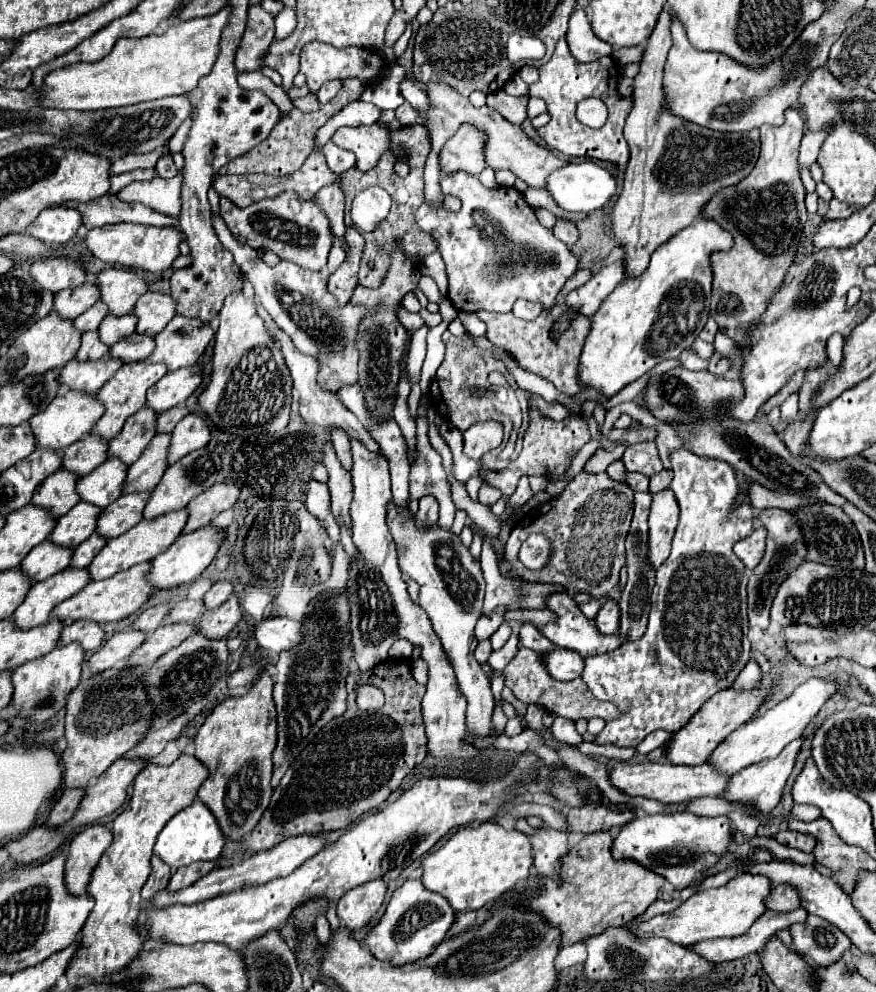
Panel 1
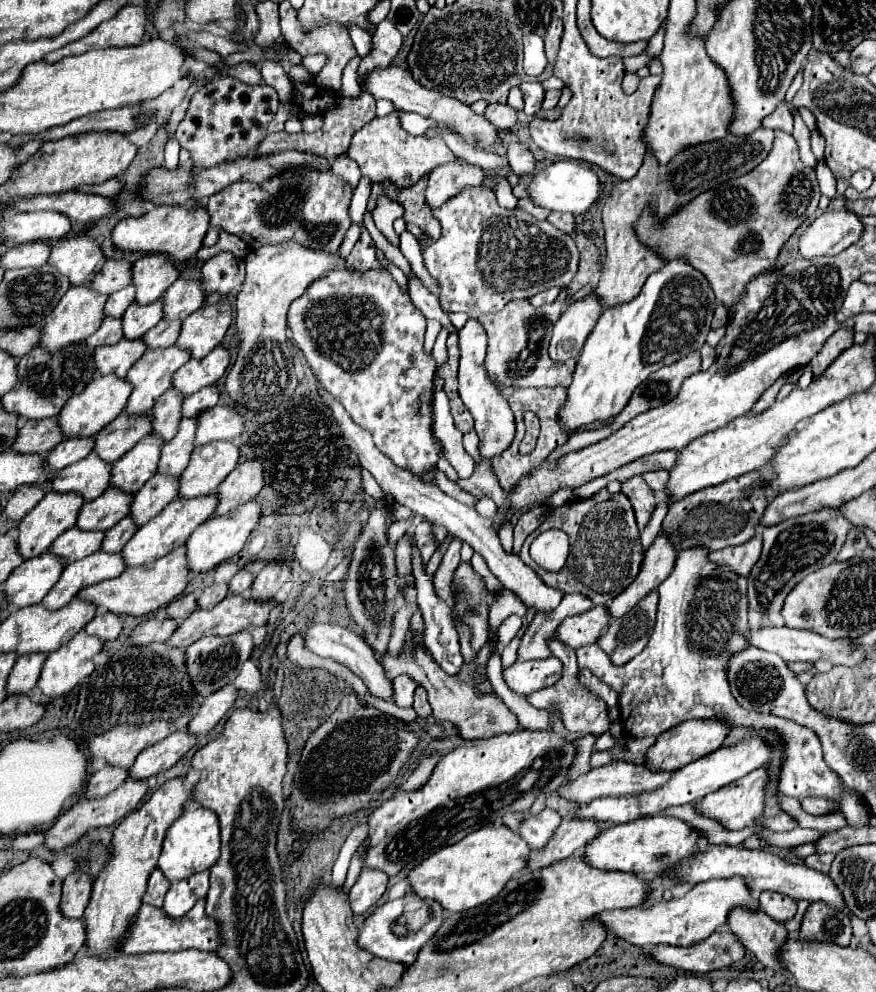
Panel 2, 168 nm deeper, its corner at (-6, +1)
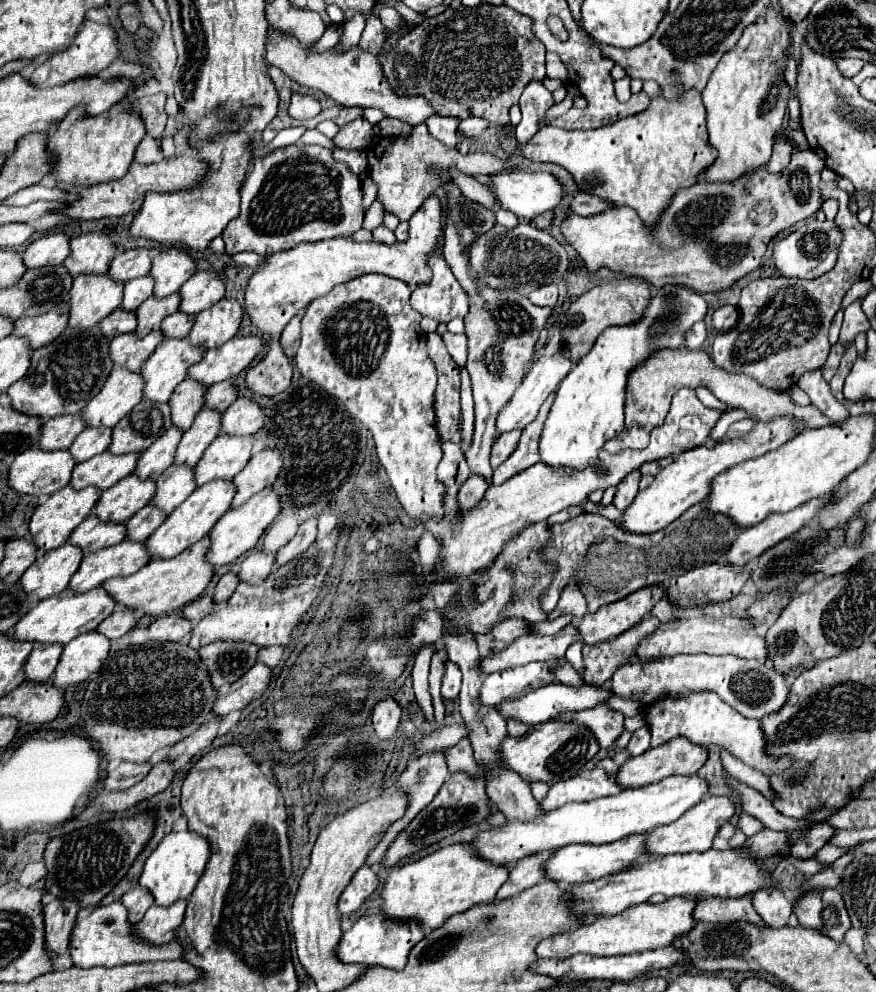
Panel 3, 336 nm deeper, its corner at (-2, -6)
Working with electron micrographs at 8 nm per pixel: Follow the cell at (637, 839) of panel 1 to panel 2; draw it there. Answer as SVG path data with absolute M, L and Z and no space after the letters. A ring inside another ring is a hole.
M653 816L653 820L637 820L637 824L619 824L617 828L601 830L593 840L585 844L583 858L589 866L599 870L659 876L669 866L677 866L681 858L691 856L699 838L699 832L689 828L679 818Z

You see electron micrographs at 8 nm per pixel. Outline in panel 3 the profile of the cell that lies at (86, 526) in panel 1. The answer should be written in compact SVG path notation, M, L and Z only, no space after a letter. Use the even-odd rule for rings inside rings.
M127 475L111 489L105 489L95 505L95 517L103 523L125 523L139 509L143 509L155 493L153 481L141 481L135 475Z

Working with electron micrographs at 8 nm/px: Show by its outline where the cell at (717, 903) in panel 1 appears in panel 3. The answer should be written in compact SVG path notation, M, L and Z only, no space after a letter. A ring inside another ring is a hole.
M669 897L667 901L659 905L641 903L625 909L619 915L611 917L597 917L593 923L585 923L575 931L557 933L553 937L547 937L537 945L537 955L559 955L559 957L545 957L545 959L565 959L577 953L591 953L591 955L625 955L625 953L637 953L637 951L649 951L649 949L661 949L669 947L675 941L679 941L683 935L691 931L695 925L693 909L697 905L699 897Z

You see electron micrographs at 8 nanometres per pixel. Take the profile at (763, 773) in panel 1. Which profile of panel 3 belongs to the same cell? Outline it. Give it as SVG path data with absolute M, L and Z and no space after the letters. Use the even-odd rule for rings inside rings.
M705 797L701 803L697 803L697 807L691 807L689 811L685 811L685 815L681 815L681 819L665 825L665 827L657 827L649 833L647 839L647 847L649 853L653 855L667 855L667 853L691 853L691 851L705 851L711 849L713 839L717 837L719 827L729 821L735 815L735 803L729 797Z

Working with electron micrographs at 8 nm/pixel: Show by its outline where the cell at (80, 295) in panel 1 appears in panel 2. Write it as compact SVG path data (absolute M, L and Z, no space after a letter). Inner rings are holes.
M107 260L103 270L93 278L89 286L109 296L131 284L131 268L133 268L133 262L129 260Z

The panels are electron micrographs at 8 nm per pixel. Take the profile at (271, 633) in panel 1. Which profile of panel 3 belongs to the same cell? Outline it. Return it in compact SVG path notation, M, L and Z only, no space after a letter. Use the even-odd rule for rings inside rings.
M385 695L375 707L373 707L373 727L379 735L379 739L389 739L395 735L397 731L397 725L399 725L399 719L401 719L401 707L399 703L391 697L391 695Z

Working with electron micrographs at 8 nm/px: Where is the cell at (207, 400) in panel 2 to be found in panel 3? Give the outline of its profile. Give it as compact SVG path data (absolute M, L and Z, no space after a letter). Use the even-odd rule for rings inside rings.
M223 381L223 383L215 383L211 387L207 387L205 391L205 405L209 409L217 409L217 411L225 411L229 407L229 403L233 403L237 399L237 387L235 381Z

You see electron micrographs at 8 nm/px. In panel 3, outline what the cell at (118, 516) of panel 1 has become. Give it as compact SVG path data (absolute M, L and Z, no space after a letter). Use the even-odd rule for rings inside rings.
M171 465L167 471L157 479L157 491L149 505L161 509L169 515L177 505L181 505L191 493L195 491L193 469L185 465Z

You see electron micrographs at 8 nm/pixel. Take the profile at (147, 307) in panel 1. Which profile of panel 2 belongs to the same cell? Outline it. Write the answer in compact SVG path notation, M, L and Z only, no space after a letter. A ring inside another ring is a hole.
M179 278L165 294L165 318L185 320L189 314L199 310L205 302L205 290L197 280Z

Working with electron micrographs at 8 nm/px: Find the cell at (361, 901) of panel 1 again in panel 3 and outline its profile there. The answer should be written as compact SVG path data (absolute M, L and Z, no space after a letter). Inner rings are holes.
M367 865L357 869L357 873L353 875L351 883L345 887L339 899L339 913L349 915L357 911L367 901L367 897L377 889L377 885L379 885L379 879Z

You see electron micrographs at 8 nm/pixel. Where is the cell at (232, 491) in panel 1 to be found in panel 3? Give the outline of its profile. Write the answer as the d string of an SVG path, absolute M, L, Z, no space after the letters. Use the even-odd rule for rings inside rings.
M261 451L249 459L245 469L233 479L235 497L231 509L237 509L255 493L269 487L281 471L281 453L279 451Z

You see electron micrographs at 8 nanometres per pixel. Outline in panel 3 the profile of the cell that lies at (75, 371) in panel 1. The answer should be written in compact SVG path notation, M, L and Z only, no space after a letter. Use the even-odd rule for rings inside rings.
M151 331L143 339L137 339L133 333L115 337L109 345L109 359L113 359L115 367L139 371L161 341L163 341L161 331Z

